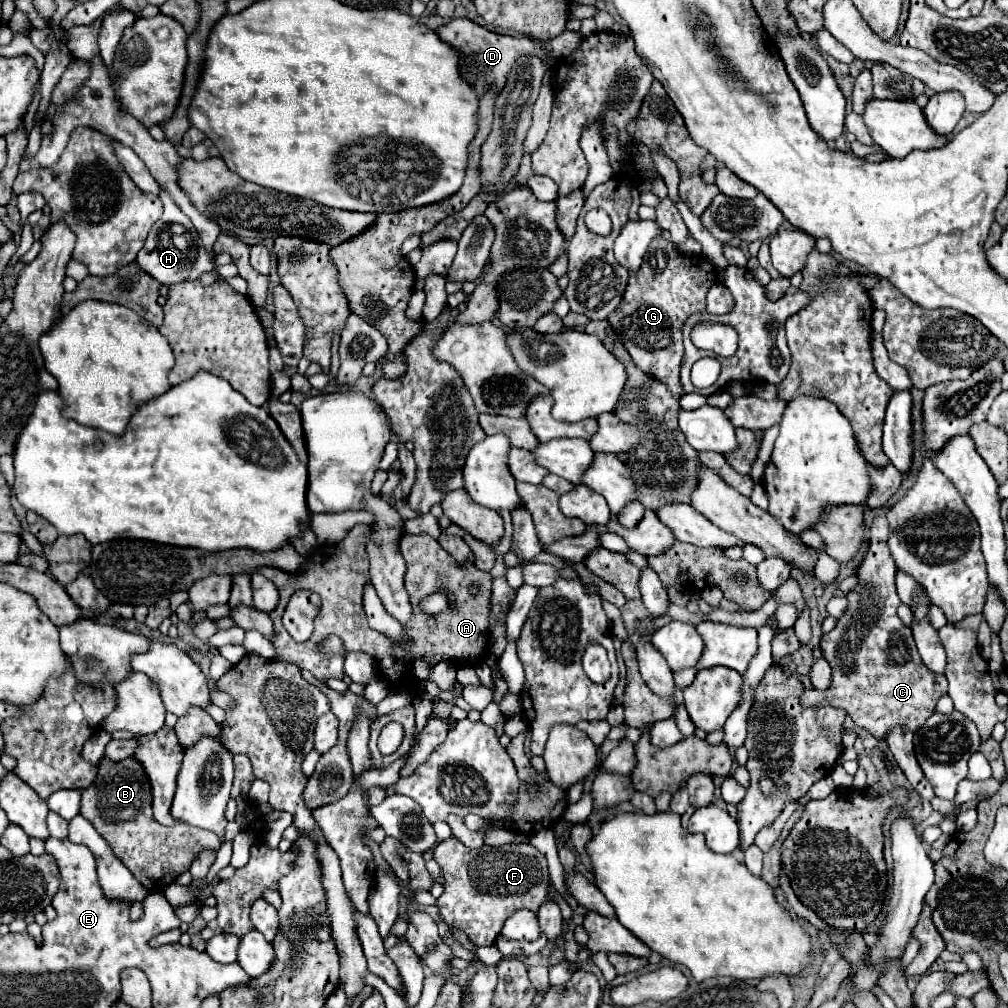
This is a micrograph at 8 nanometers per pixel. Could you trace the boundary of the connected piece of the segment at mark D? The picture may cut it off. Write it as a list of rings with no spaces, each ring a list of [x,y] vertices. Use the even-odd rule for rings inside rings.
[[[455,18],[449,24],[441,26],[439,36],[445,42],[451,42],[451,46],[455,46],[457,50],[461,50],[461,68],[463,68],[463,76],[467,78],[467,82],[477,90],[479,96],[483,96],[491,84],[495,84],[497,88],[503,88],[511,68],[515,66],[515,62],[519,60],[519,56],[537,56],[543,59],[544,56],[555,61],[563,56],[568,56],[579,47],[583,36],[581,32],[569,32],[565,30],[563,34],[547,40],[545,44],[539,45],[537,40],[531,40],[529,36],[503,36],[503,34],[495,34],[467,18]]]

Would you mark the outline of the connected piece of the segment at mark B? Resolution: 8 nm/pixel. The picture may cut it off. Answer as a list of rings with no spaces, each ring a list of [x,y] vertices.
[[[133,758],[123,760],[123,764],[111,764],[109,760],[99,762],[95,784],[83,790],[79,814],[87,818],[109,842],[113,854],[117,854],[117,858],[131,870],[131,874],[143,886],[149,886],[149,892],[165,890],[181,872],[191,868],[193,860],[203,850],[219,852],[221,848],[221,840],[215,832],[207,832],[195,826],[169,828],[153,820],[151,786],[147,784],[147,776],[143,776],[143,768],[139,768],[139,762]]]

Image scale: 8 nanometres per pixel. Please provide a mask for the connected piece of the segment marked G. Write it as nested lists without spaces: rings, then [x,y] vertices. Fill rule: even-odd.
[[[657,236],[647,248],[647,256],[643,258],[643,266],[639,272],[633,272],[629,276],[629,286],[623,296],[623,304],[615,312],[611,312],[609,322],[613,330],[619,334],[623,346],[631,354],[637,368],[641,368],[645,374],[655,376],[659,382],[663,382],[677,398],[681,396],[681,382],[679,382],[679,364],[683,358],[683,338],[681,328],[685,320],[697,312],[705,310],[705,296],[707,290],[715,284],[715,266],[705,256],[685,256],[681,254],[669,240]]]

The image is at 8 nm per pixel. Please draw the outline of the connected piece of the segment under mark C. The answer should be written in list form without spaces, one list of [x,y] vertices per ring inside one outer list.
[[[875,518],[869,550],[857,572],[861,582],[847,594],[847,612],[839,618],[837,626],[821,638],[823,658],[833,668],[831,688],[823,692],[807,688],[803,692],[803,704],[813,708],[841,708],[857,726],[875,738],[885,738],[895,726],[905,726],[911,732],[919,730],[933,714],[937,700],[947,694],[947,678],[931,672],[923,664],[911,628],[897,616],[901,600],[895,590],[895,562],[887,546],[889,534],[887,518]]]

